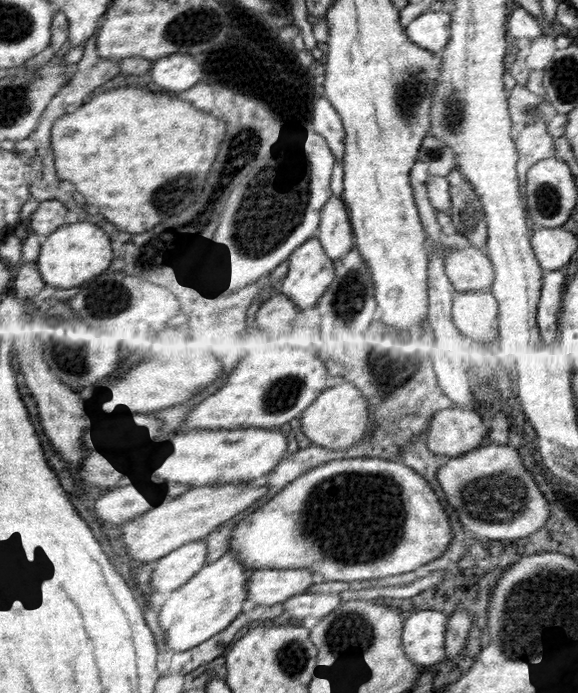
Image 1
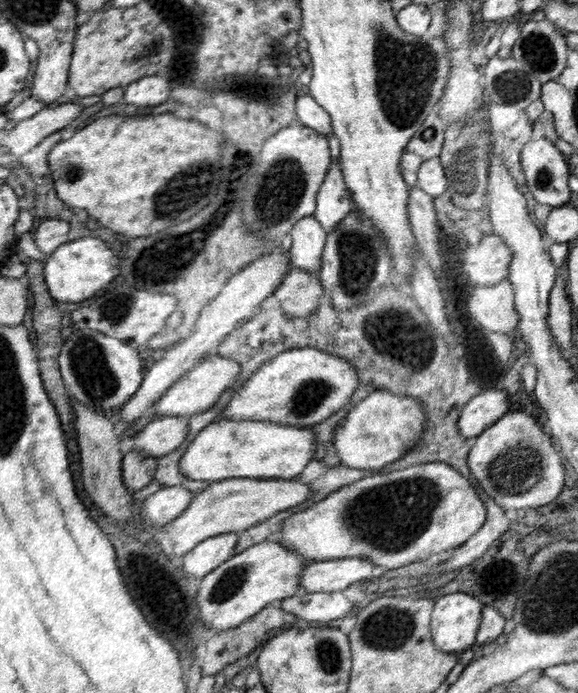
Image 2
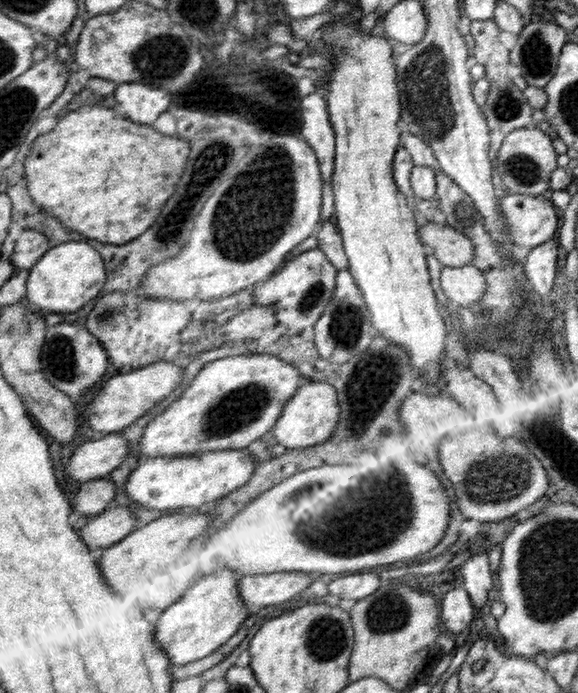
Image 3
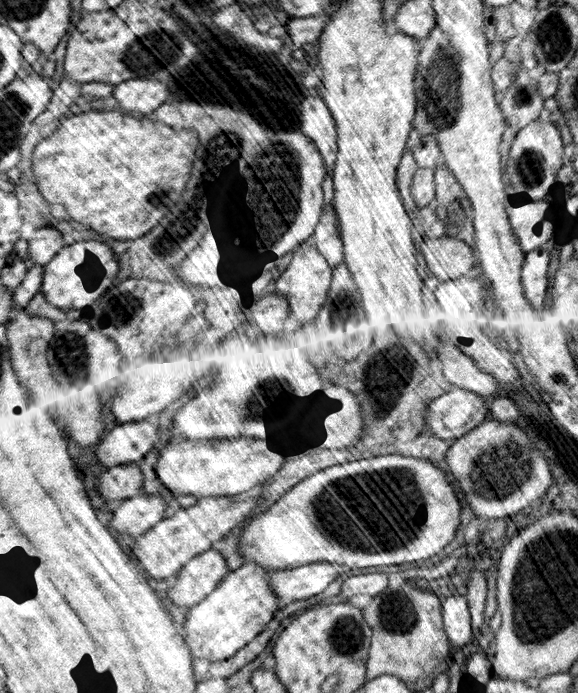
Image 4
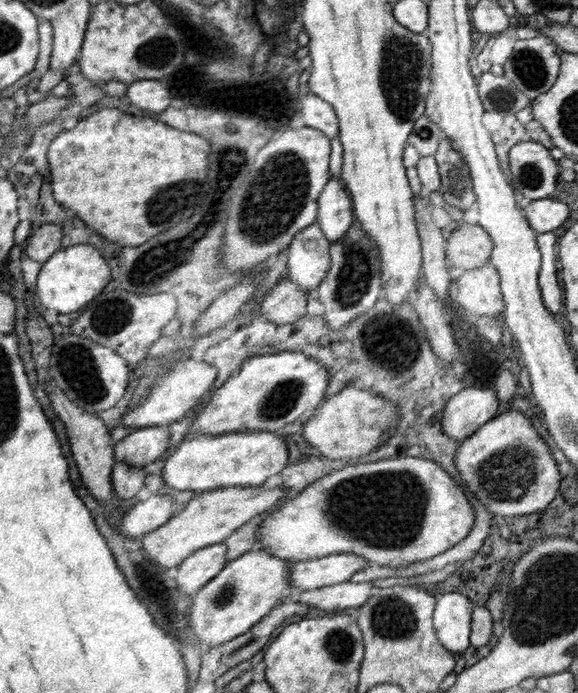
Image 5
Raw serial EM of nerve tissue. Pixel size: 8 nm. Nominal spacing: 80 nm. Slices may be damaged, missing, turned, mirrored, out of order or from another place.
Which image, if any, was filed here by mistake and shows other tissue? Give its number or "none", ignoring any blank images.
none

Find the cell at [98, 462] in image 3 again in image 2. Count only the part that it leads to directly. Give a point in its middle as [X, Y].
[162, 436]

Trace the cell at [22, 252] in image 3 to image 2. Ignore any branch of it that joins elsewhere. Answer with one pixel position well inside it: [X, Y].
[50, 235]

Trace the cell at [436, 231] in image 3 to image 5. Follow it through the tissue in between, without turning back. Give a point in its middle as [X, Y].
[470, 247]

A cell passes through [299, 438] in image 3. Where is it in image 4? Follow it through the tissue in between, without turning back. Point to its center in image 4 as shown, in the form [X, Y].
[336, 422]

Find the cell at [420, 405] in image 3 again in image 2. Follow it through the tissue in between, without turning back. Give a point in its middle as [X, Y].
[480, 413]

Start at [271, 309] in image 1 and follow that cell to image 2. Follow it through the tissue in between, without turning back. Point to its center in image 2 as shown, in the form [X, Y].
[300, 292]

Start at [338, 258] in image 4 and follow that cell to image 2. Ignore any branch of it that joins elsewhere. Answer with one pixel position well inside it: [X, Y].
[334, 202]

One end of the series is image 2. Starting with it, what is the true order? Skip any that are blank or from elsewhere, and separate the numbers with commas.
2, 5, 1, 4, 3

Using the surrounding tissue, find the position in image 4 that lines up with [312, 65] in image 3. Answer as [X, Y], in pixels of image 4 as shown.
[318, 67]

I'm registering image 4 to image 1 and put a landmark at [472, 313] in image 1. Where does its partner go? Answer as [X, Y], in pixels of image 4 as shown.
[463, 303]

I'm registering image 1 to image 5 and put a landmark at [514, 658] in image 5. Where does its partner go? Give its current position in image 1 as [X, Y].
[503, 675]

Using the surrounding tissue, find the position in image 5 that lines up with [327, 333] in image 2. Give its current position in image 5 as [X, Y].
[318, 334]

